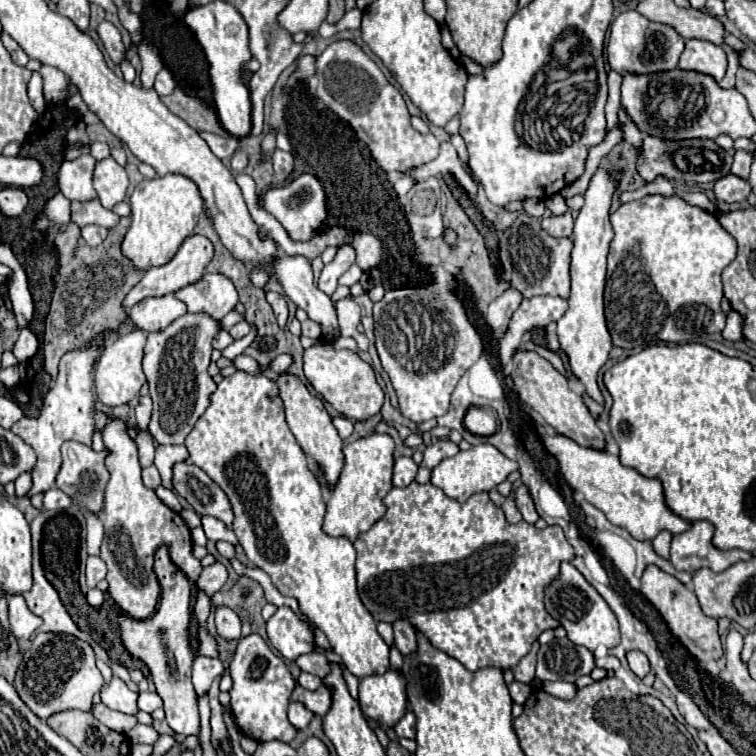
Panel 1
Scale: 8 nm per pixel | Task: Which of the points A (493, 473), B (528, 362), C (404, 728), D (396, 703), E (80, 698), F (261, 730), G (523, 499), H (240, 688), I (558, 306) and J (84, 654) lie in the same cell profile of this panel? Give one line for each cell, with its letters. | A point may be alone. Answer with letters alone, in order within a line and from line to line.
A
B
C
D
E J
F H
G
I

